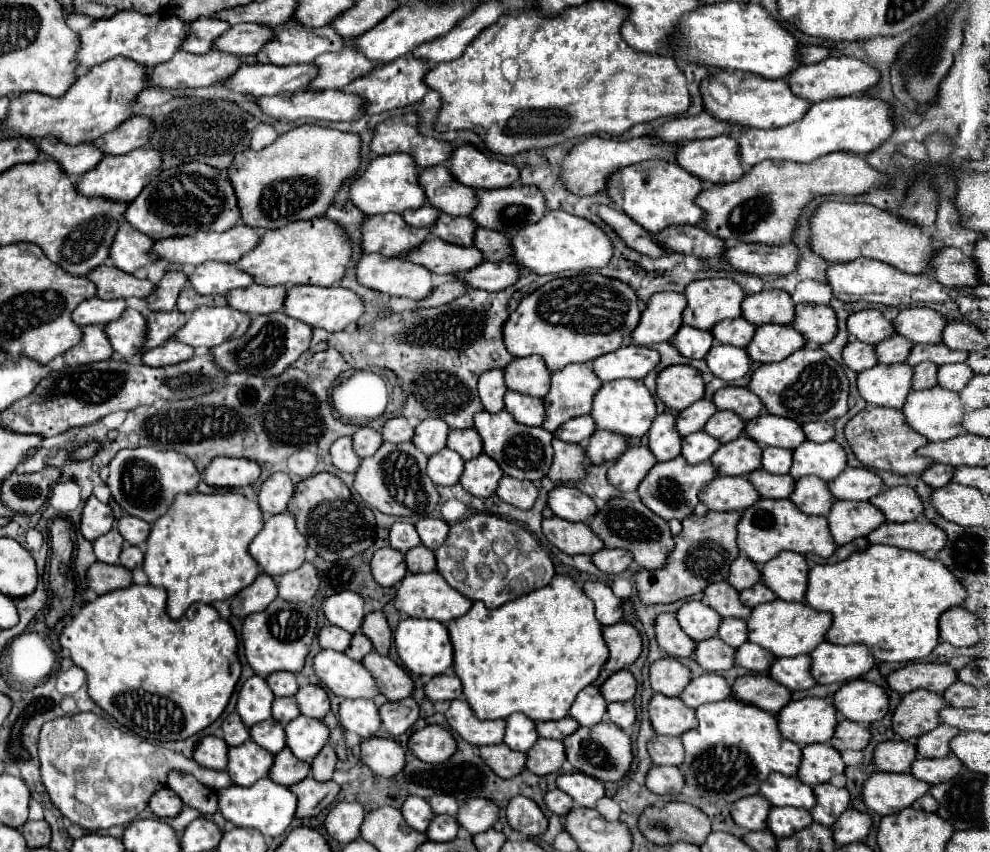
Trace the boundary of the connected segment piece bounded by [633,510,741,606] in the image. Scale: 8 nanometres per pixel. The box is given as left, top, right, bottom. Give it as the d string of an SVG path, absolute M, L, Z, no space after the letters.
M707 512L705 516L689 516L683 522L683 530L673 536L675 548L667 556L667 562L663 568L659 568L655 574L647 570L633 572L635 586L637 586L637 598L643 604L669 604L677 602L695 594L701 594L709 584L721 582L729 574L731 562L737 558L737 522L741 514L739 512Z

